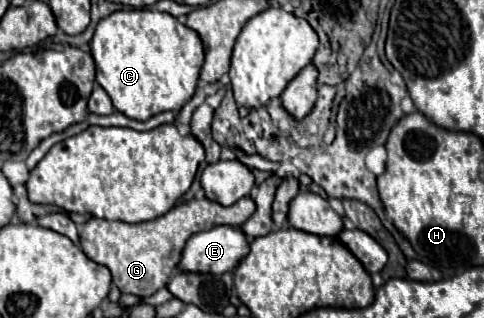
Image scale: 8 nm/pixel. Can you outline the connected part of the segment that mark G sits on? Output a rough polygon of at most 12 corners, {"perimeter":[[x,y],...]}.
{"perimeter":[[189,200],[139,224],[91,218],[81,250],[123,294],[167,286],[187,240],[255,212]]}

